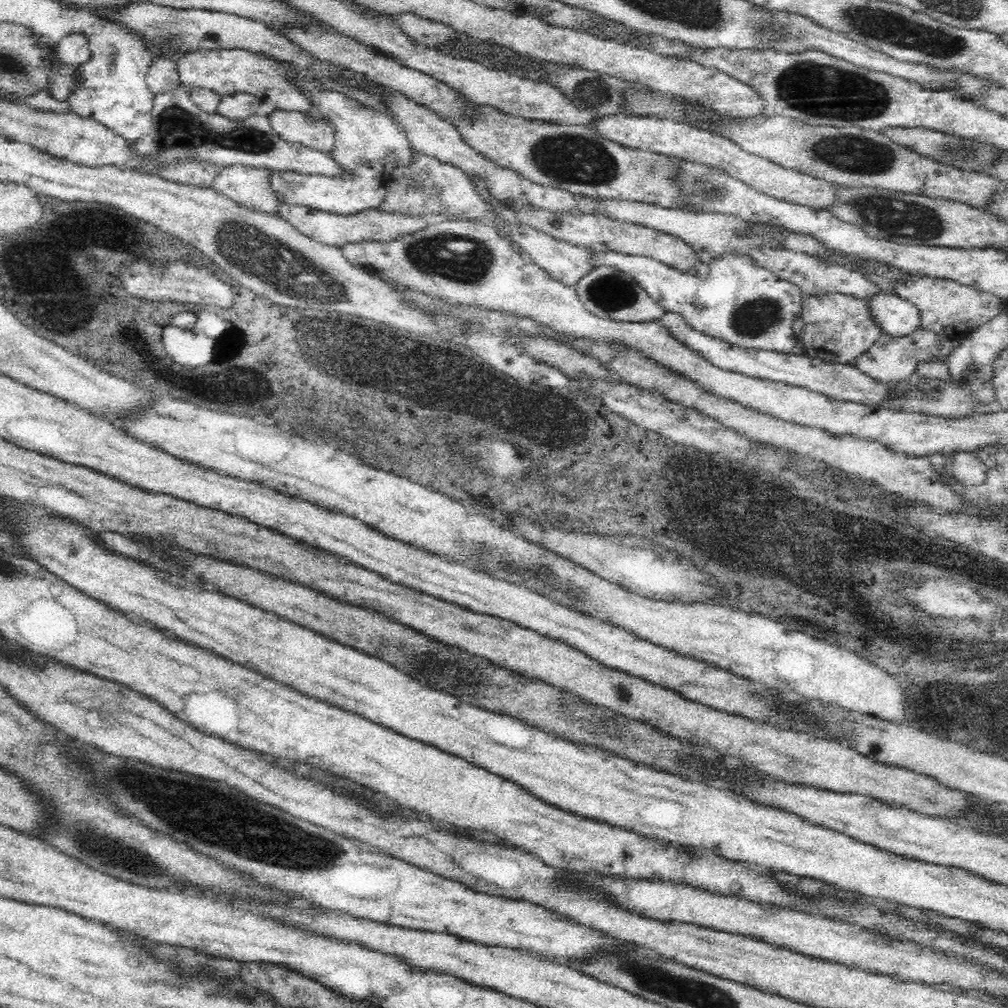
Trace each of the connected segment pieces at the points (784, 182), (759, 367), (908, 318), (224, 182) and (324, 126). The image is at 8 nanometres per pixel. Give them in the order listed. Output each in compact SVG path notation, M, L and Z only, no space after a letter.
M620 111L616 114L603 116L597 122L595 129L602 136L615 140L624 146L651 150L668 156L678 156L684 161L720 169L732 178L736 178L736 180L740 180L754 187L756 191L768 194L772 198L828 211L832 210L836 204L837 190L840 185L828 182L823 178L816 178L808 173L798 172L792 168L784 168L781 164L776 164L763 156L746 152L726 137L692 127L688 123L656 117L638 117Z
M668 311L665 317L657 320L662 326L667 326L669 331L686 346L699 352L706 360L720 368L726 368L732 372L741 372L748 376L756 376L768 380L778 380L786 384L795 384L809 388L814 392L831 396L836 400L853 400L876 407L884 402L888 387L882 382L860 372L852 364L834 364L824 360L810 358L802 354L786 354L782 351L758 351L756 349L744 349L725 343L723 340L698 332L687 323L687 320L680 314Z
M874 292L866 298L872 320L882 333L890 336L908 336L921 327L916 305L894 292Z
M230 165L220 171L211 187L246 208L276 213L279 198L270 182L272 173L269 168Z
M278 109L269 117L273 129L284 140L299 142L322 152L330 153L333 149L336 129L322 115Z

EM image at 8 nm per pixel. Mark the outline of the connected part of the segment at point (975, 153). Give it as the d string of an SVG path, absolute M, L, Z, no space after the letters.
M888 126L884 128L885 135L896 144L901 144L906 148L930 157L938 163L962 169L966 172L985 172L988 167L994 167L1000 164L1000 156L1003 151L998 149L994 144L980 140L970 140L957 134L948 134L940 132L935 128L924 128L923 126L914 126L914 128L904 128L903 126Z

